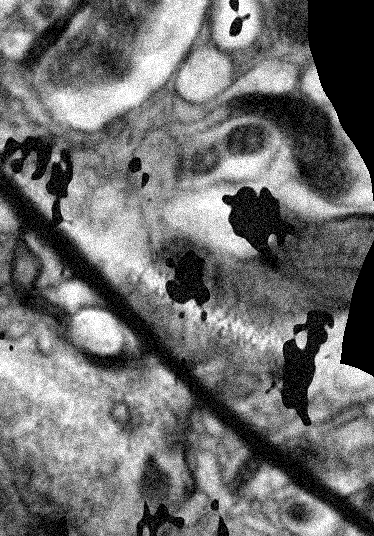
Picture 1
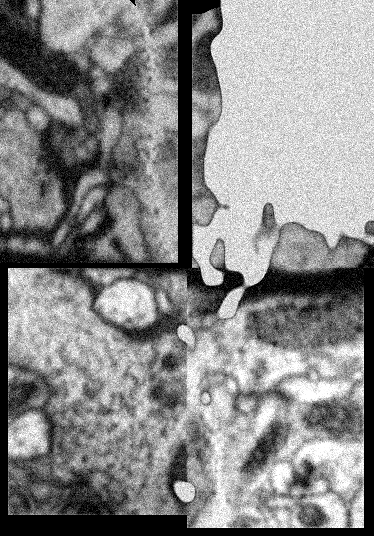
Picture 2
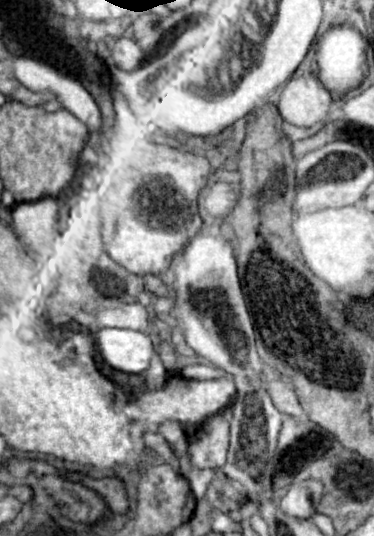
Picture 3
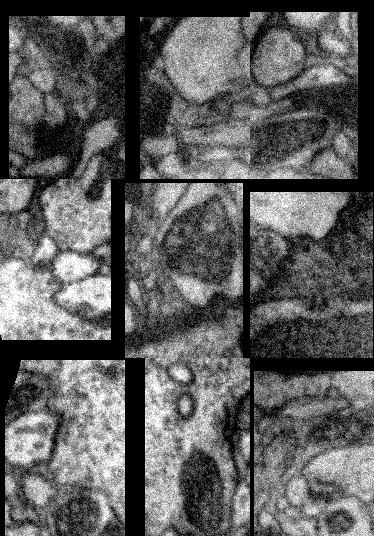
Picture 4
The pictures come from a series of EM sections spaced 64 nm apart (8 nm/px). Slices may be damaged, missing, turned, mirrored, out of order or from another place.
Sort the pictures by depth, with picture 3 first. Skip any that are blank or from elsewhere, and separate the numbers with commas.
3, 1, 2, 4

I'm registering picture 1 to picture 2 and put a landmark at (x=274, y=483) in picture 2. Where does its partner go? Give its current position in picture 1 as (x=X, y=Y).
(x=268, y=488)

